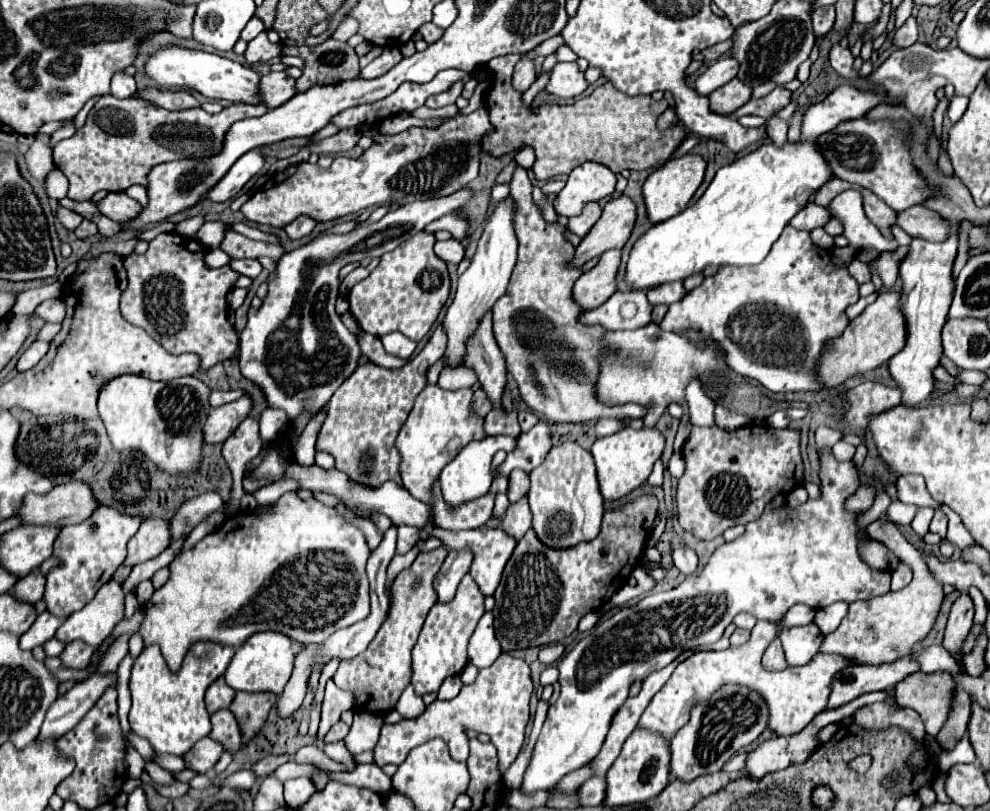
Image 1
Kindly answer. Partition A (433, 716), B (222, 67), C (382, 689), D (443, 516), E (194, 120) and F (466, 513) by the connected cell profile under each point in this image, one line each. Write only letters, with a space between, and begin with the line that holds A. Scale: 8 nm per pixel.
A
B
C
D F
E

